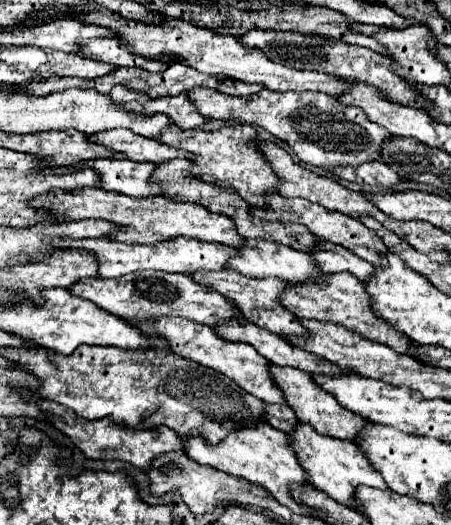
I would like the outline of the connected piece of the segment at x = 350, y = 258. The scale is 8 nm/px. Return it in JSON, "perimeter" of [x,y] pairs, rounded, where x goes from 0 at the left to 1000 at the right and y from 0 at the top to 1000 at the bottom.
{"perimeter":[[[705,455],[705,467],[696,470],[692,490],[701,493],[701,505],[714,512],[714,520],[772,516],[789,524],[798,535],[816,535],[829,520],[829,509],[816,497],[794,493],[785,482],[776,482],[758,467],[741,467],[714,455]]]}

